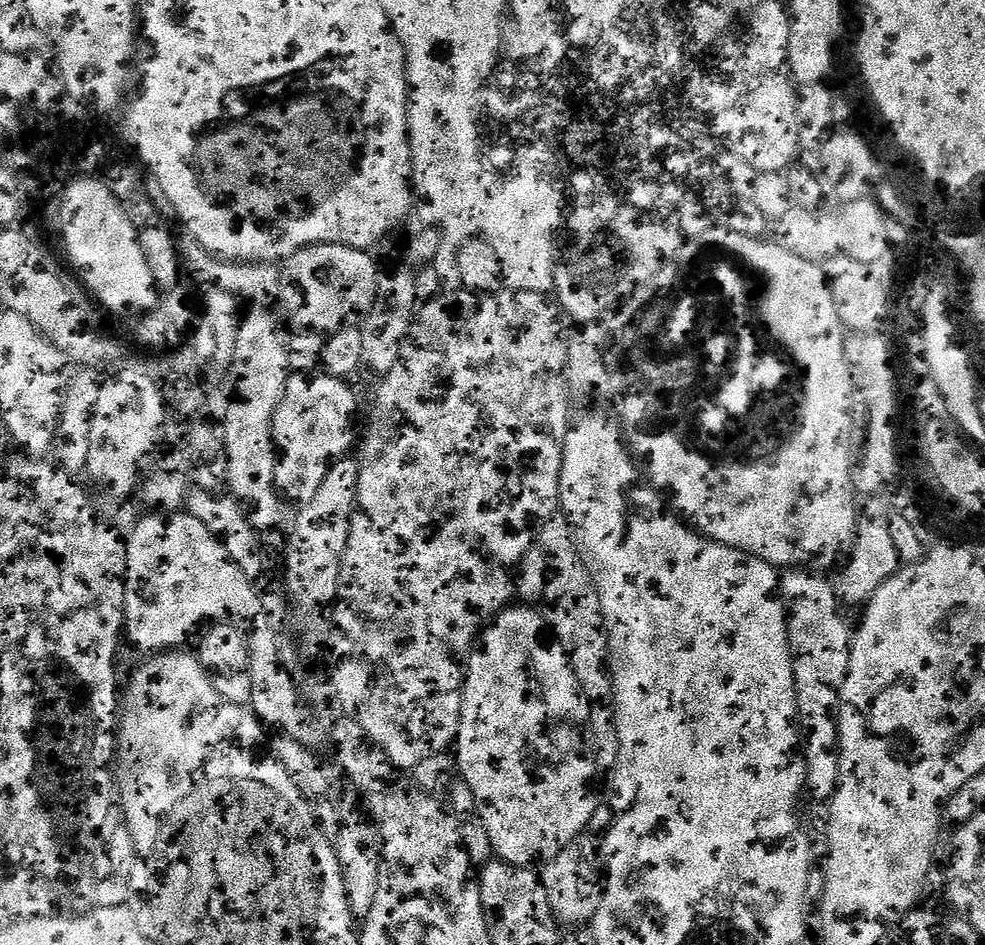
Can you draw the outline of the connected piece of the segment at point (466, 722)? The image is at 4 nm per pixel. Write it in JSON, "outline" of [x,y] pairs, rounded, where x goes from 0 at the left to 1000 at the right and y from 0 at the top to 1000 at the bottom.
{"outline":[[[524,642],[513,643],[507,652],[503,653],[502,658],[496,659],[490,666],[489,680],[474,695],[469,751],[467,752],[467,771],[463,778],[461,799],[466,824],[475,830],[477,836],[481,836],[481,849],[485,849],[485,861],[489,866],[489,871],[493,873],[493,879],[497,883],[501,903],[507,909],[513,910],[515,914],[544,916],[544,913],[547,915],[549,912],[562,909],[575,895],[579,895],[579,891],[594,884],[595,877],[600,873],[601,862],[605,860],[607,854],[605,838],[601,835],[601,829],[605,825],[607,814],[604,799],[599,795],[599,787],[595,782],[595,771],[597,762],[601,759],[602,746],[594,737],[593,731],[589,729],[589,723],[581,708],[581,702],[577,698],[577,691],[573,689],[573,683],[558,672],[551,651],[547,647],[543,648],[545,646],[543,642]]]}

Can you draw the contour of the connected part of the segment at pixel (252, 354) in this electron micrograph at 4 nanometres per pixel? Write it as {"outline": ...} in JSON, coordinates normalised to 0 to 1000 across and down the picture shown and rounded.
{"outline":[[[257,321],[257,326],[247,331],[242,349],[242,366],[234,393],[240,397],[240,412],[227,440],[225,460],[231,486],[230,520],[241,529],[250,531],[252,550],[260,562],[271,565],[284,554],[286,525],[280,515],[280,489],[282,479],[276,463],[276,444],[288,420],[292,407],[292,366],[290,356],[284,352],[284,343],[267,321]]]}

